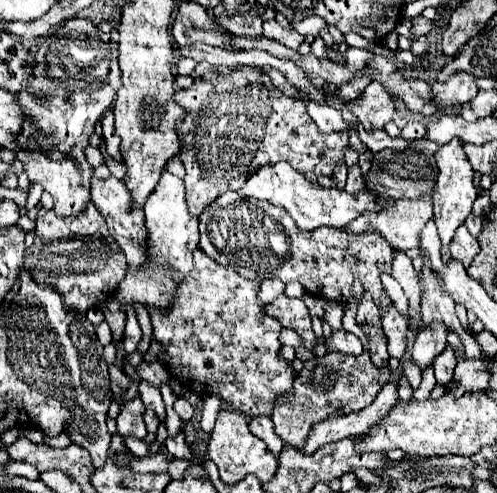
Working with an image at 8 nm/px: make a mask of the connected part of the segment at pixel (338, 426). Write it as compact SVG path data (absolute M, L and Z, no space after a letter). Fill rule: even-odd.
M388 382L380 394L376 396L376 400L366 406L360 412L348 414L348 416L340 416L340 418L328 418L320 424L316 424L312 428L312 434L308 436L308 442L304 446L304 454L314 454L320 446L328 444L328 442L336 442L342 438L352 438L352 436L360 436L366 434L372 426L376 426L378 422L382 422L388 412L392 410L392 406L396 406L398 402L398 382Z

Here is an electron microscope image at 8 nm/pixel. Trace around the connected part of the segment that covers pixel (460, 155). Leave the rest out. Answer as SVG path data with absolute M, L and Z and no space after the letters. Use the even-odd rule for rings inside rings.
M460 138L440 146L436 152L436 162L438 162L438 184L436 184L436 194L434 194L434 216L436 216L436 226L438 226L438 236L442 240L442 258L450 258L448 244L456 232L458 226L462 226L472 212L472 204L476 200L476 188L474 188L474 170L468 162L468 156L464 154L464 142Z

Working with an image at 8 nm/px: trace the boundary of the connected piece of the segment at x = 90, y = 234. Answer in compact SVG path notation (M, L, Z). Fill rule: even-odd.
M86 204L86 210L78 216L56 216L54 210L40 210L36 220L36 238L32 248L26 250L24 268L42 282L42 286L56 286L64 294L68 308L86 312L88 308L102 306L118 288L126 276L126 258L120 248L108 248L108 228L94 206Z

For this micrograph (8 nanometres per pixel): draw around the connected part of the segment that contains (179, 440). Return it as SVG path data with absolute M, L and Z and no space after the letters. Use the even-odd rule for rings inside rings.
M179 433L175 437L168 437L165 441L165 446L169 453L178 458L186 458L187 444L184 439L184 434Z

